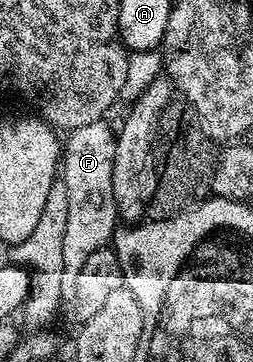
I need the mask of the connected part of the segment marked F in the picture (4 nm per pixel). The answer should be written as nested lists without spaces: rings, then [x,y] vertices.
[[[102,120],[82,125],[79,129],[70,131],[63,142],[60,181],[68,194],[63,256],[65,274],[70,277],[80,271],[81,266],[88,261],[89,254],[111,242],[118,225],[118,211],[112,193],[112,165],[115,163],[117,136],[113,126],[108,124],[107,120]]]

